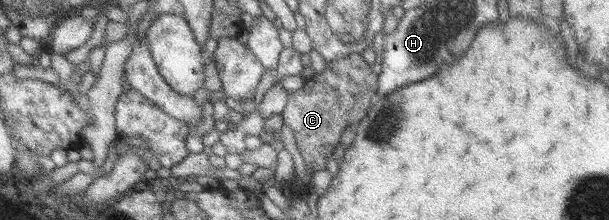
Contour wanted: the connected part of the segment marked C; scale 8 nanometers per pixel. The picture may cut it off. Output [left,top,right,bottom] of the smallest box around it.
[280,52,378,201]

